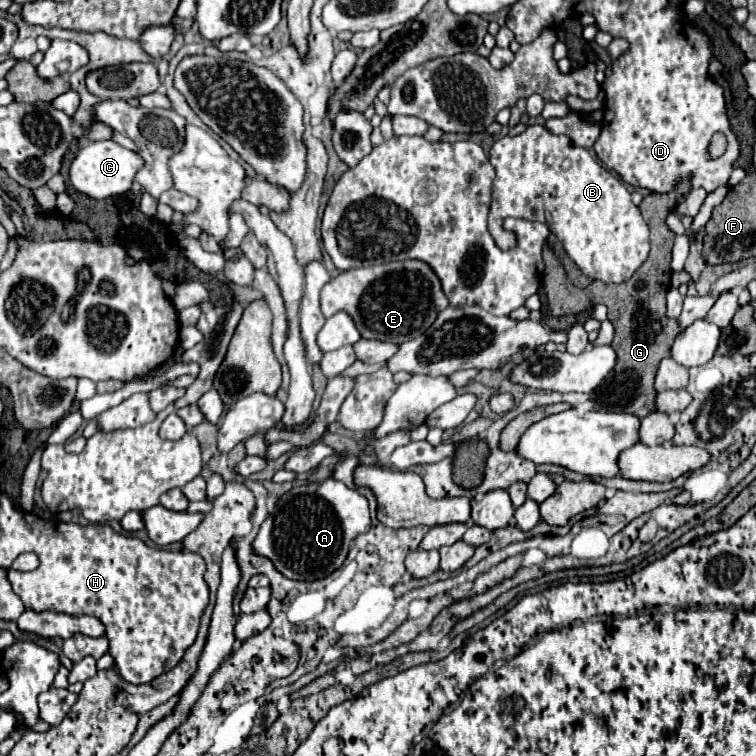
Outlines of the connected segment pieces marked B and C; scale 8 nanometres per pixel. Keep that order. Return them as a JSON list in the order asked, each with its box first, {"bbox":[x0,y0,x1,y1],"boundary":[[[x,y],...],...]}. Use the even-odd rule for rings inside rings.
[{"bbox":[488,125,650,283],"boundary":[[[528,125],[520,135],[506,135],[498,139],[490,149],[490,163],[496,169],[496,179],[492,185],[488,230],[500,249],[509,250],[517,245],[515,234],[506,231],[502,221],[506,217],[520,217],[526,221],[546,223],[550,231],[562,241],[568,257],[584,275],[592,279],[600,279],[604,283],[624,283],[646,261],[650,251],[648,225],[642,219],[638,207],[630,201],[628,189],[586,149],[574,147],[566,135],[552,135],[542,125]]]},{"bbox":[70,141,144,199],"boundary":[[[94,141],[84,145],[76,159],[70,165],[70,183],[76,191],[92,197],[92,199],[106,199],[112,195],[122,195],[130,191],[136,173],[142,169],[144,159],[130,149],[120,147],[114,141]]]}]

